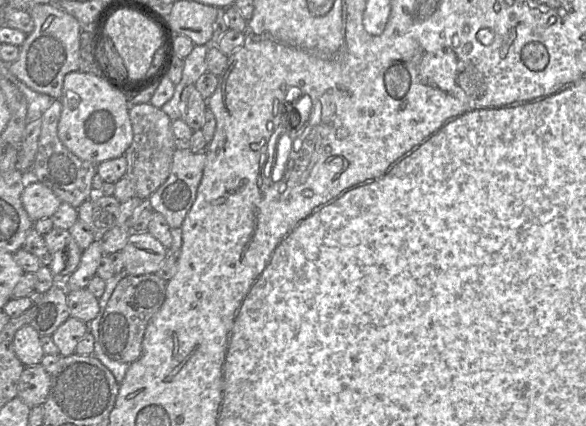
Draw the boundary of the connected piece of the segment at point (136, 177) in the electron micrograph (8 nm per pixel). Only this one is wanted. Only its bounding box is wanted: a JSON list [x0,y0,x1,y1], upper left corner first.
[124,103,176,200]

